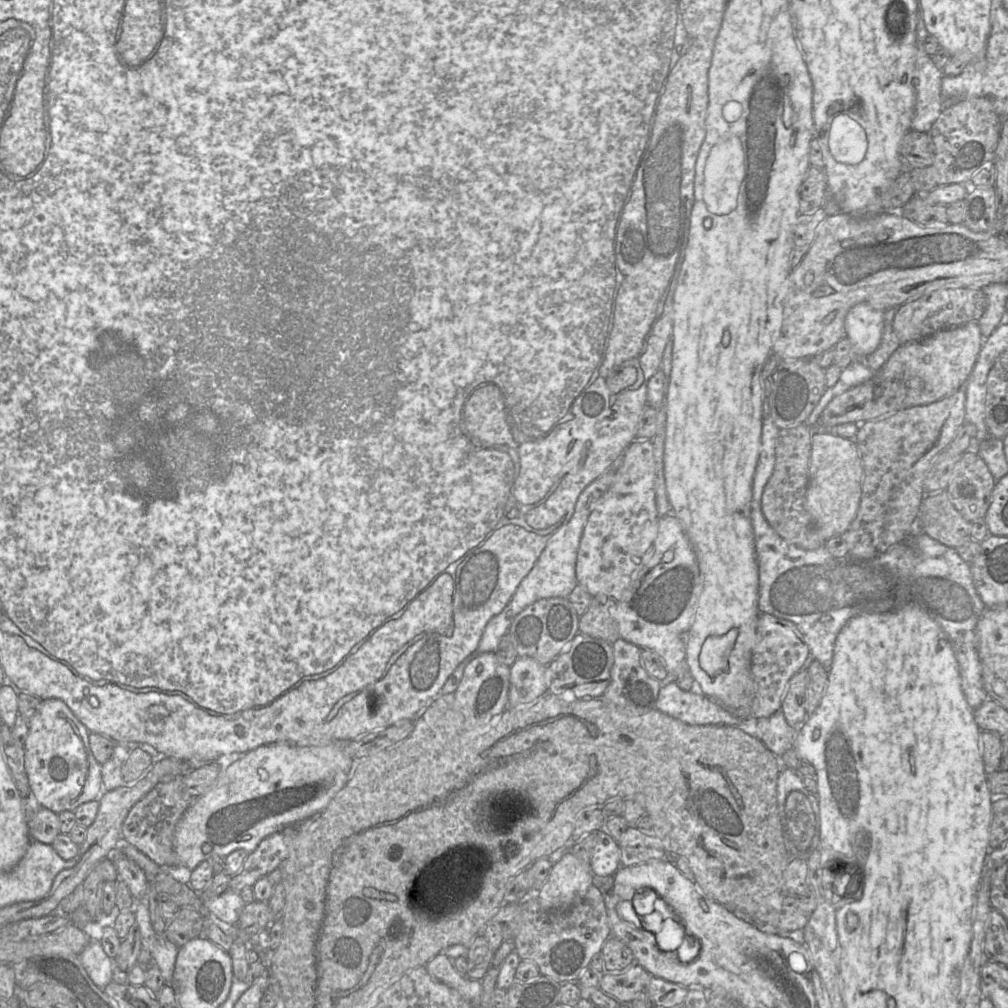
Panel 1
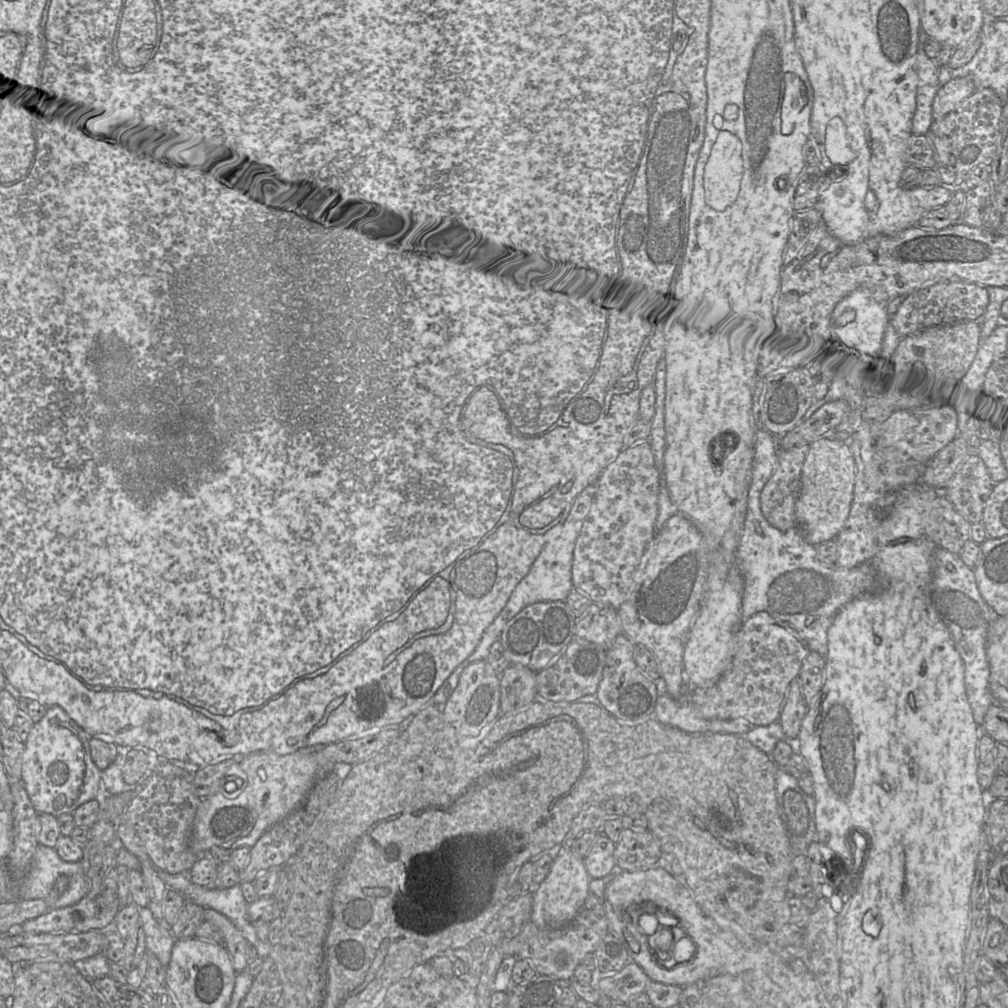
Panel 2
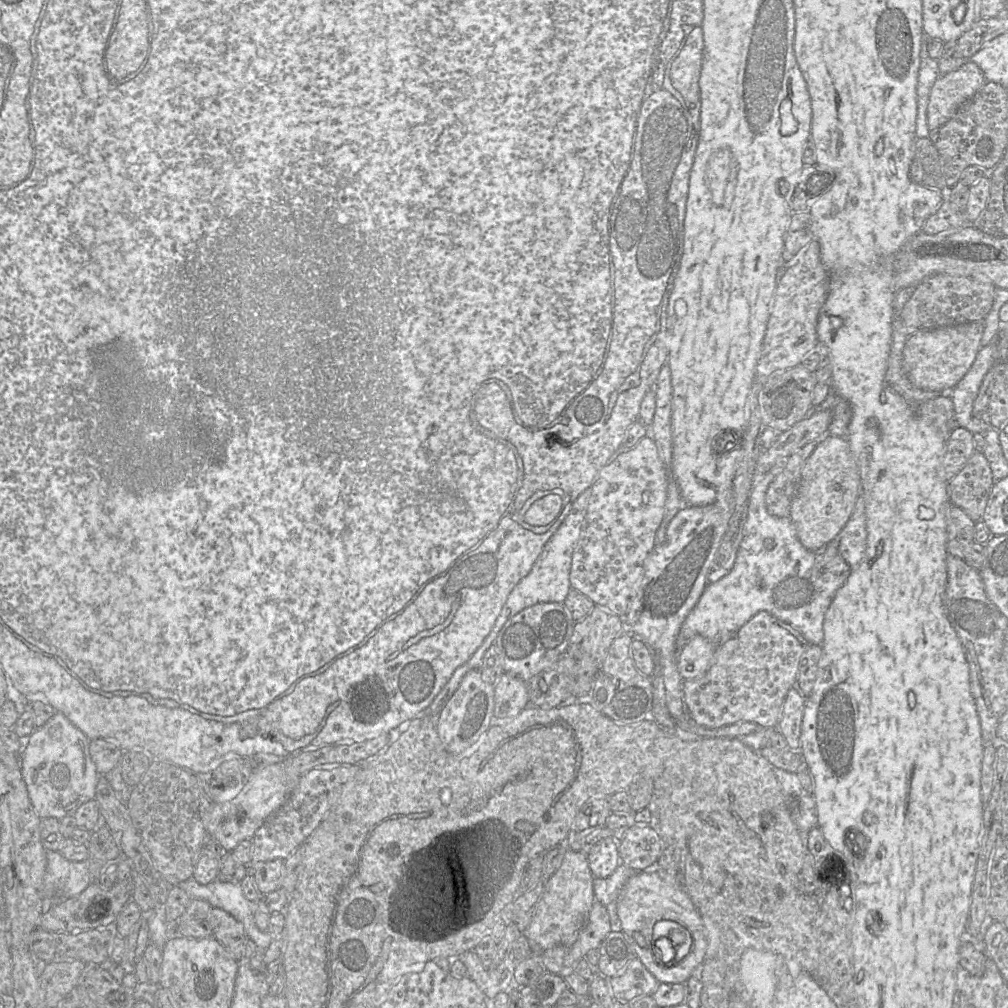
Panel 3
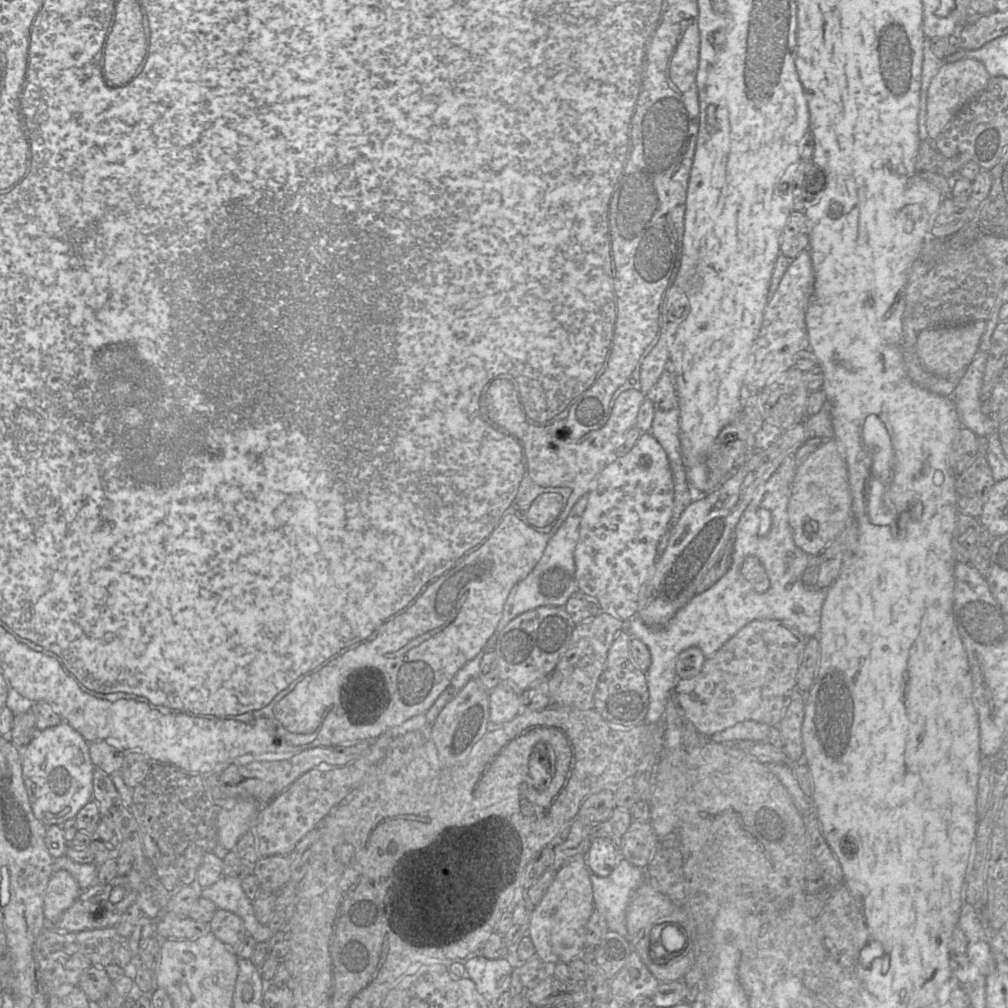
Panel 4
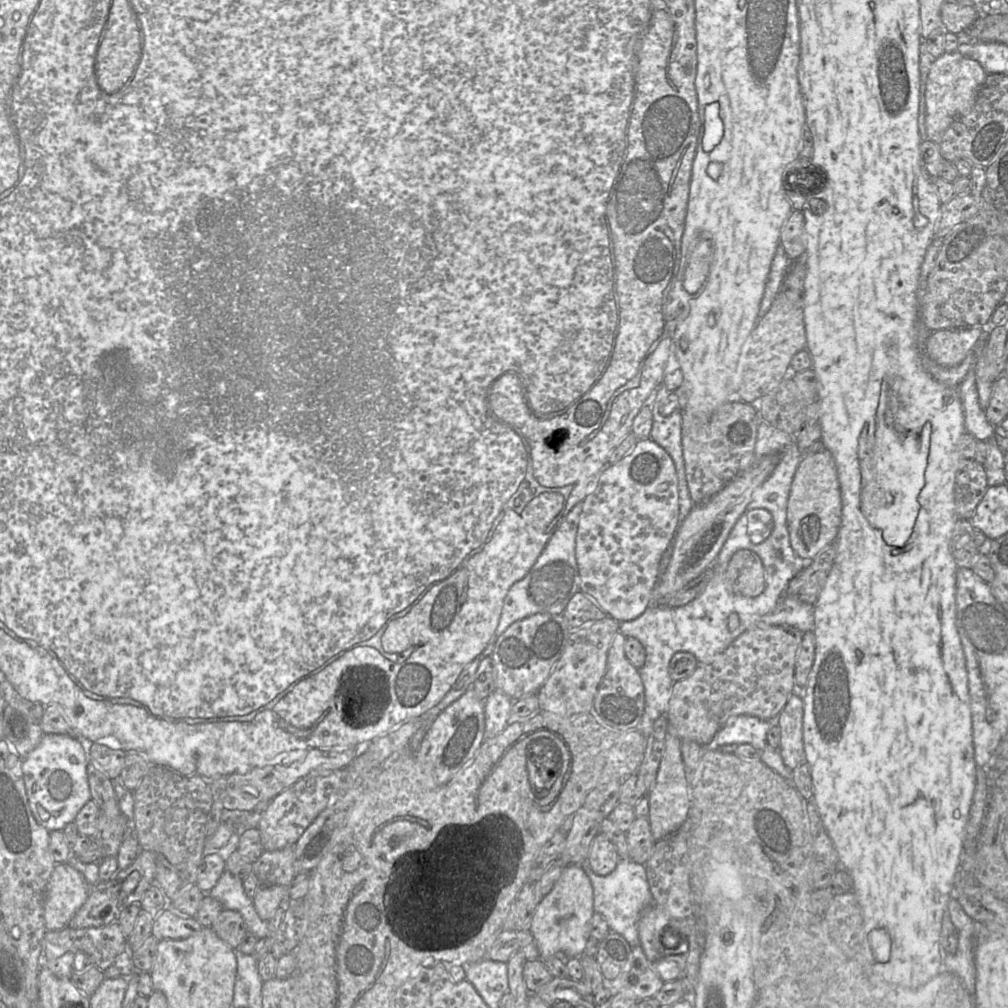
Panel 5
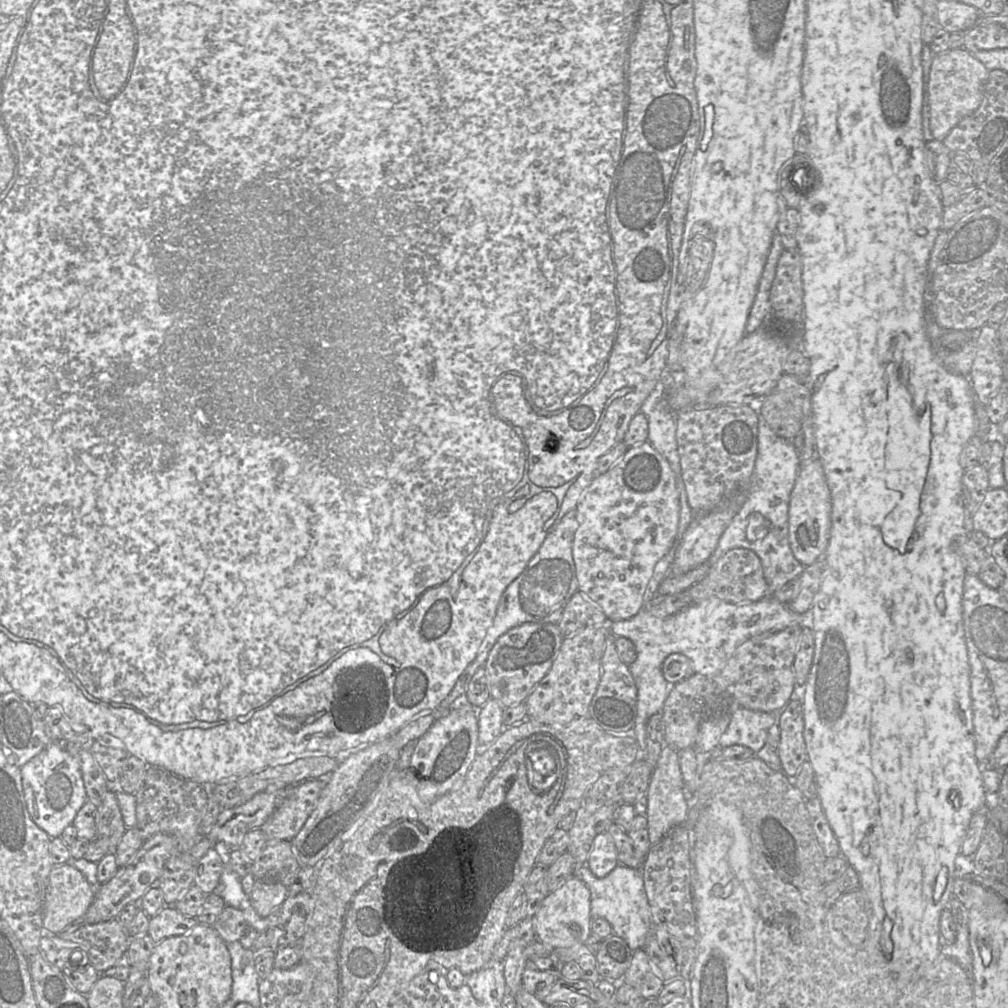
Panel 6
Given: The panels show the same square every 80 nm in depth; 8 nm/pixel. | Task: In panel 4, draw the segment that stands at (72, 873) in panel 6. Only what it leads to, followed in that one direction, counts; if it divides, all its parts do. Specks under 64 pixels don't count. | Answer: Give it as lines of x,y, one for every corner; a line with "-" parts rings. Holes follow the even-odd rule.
65,870
54,871
46,887
44,897
44,916
46,925
55,923
61,914
78,898
81,890

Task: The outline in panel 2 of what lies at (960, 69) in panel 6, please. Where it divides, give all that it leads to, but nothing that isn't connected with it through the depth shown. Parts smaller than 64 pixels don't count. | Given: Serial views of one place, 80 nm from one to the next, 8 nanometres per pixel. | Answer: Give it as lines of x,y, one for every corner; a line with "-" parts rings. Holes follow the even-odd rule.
970,77
954,78
940,86
933,101
933,119
941,119
954,111
975,91
976,87

